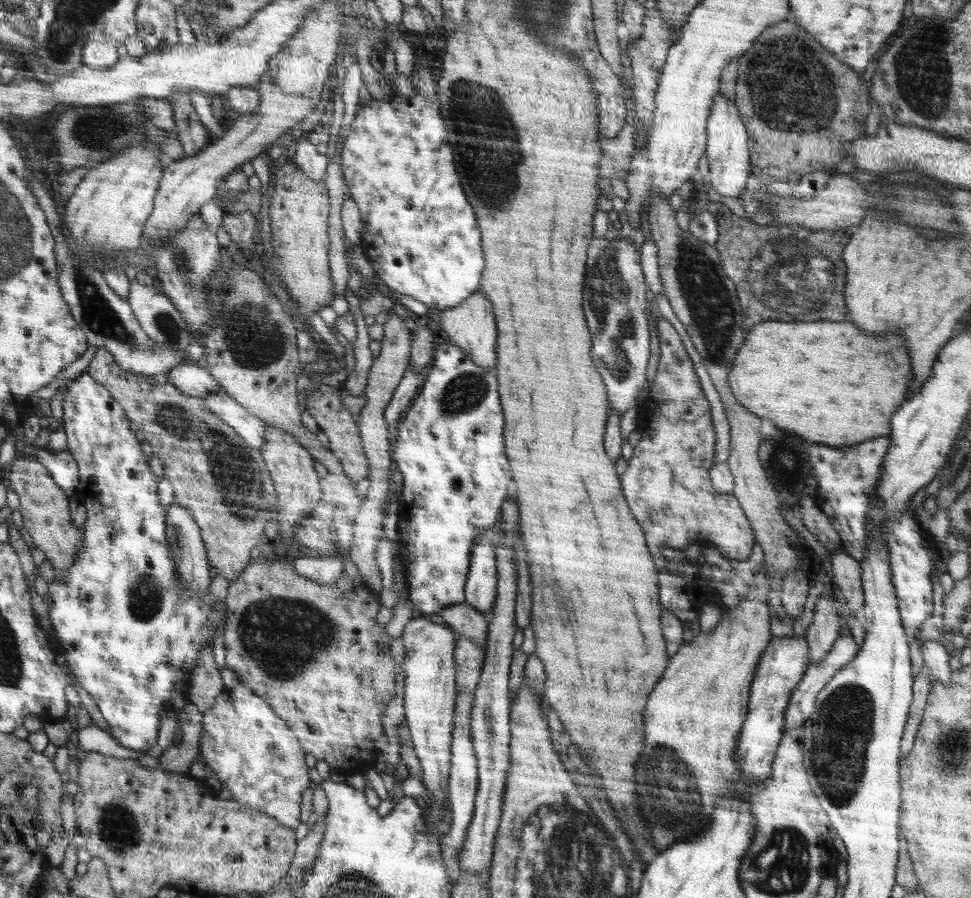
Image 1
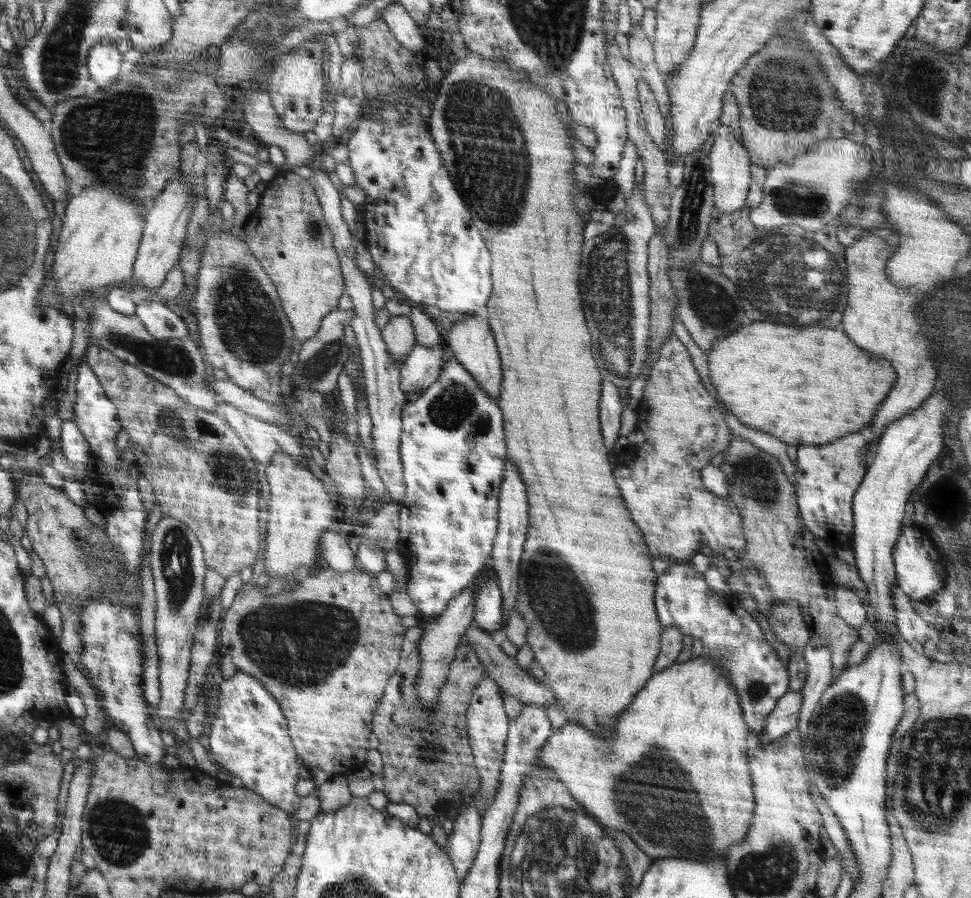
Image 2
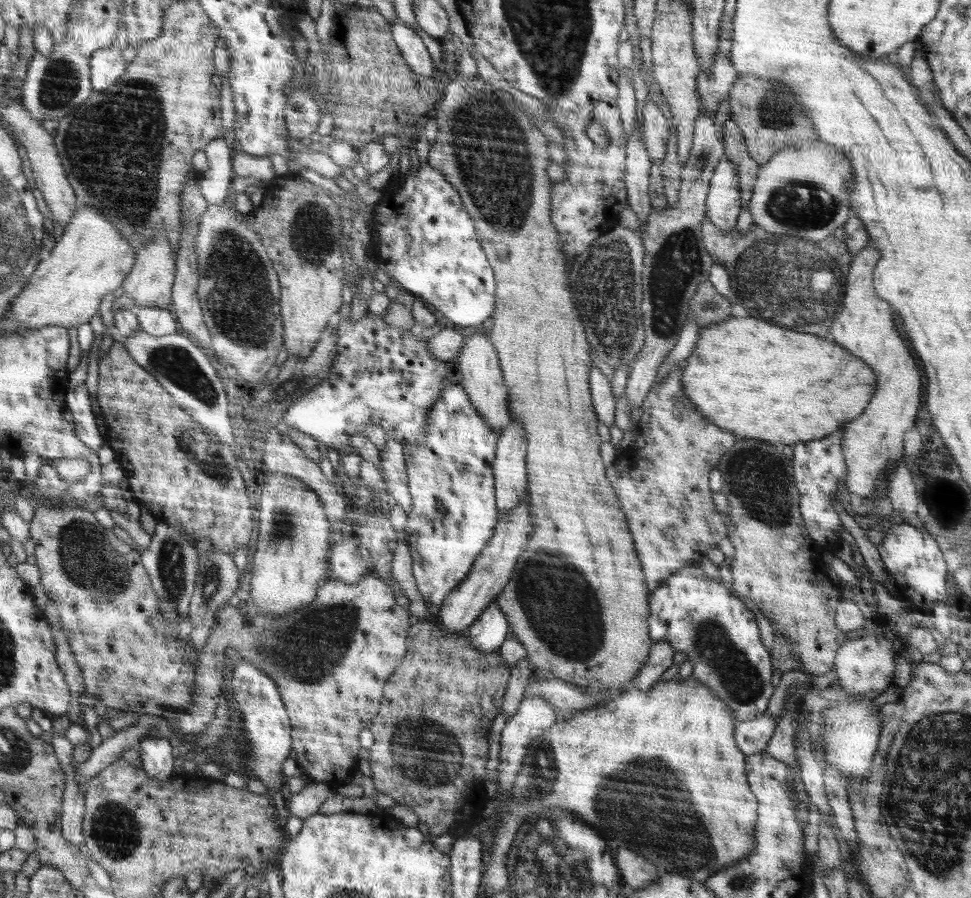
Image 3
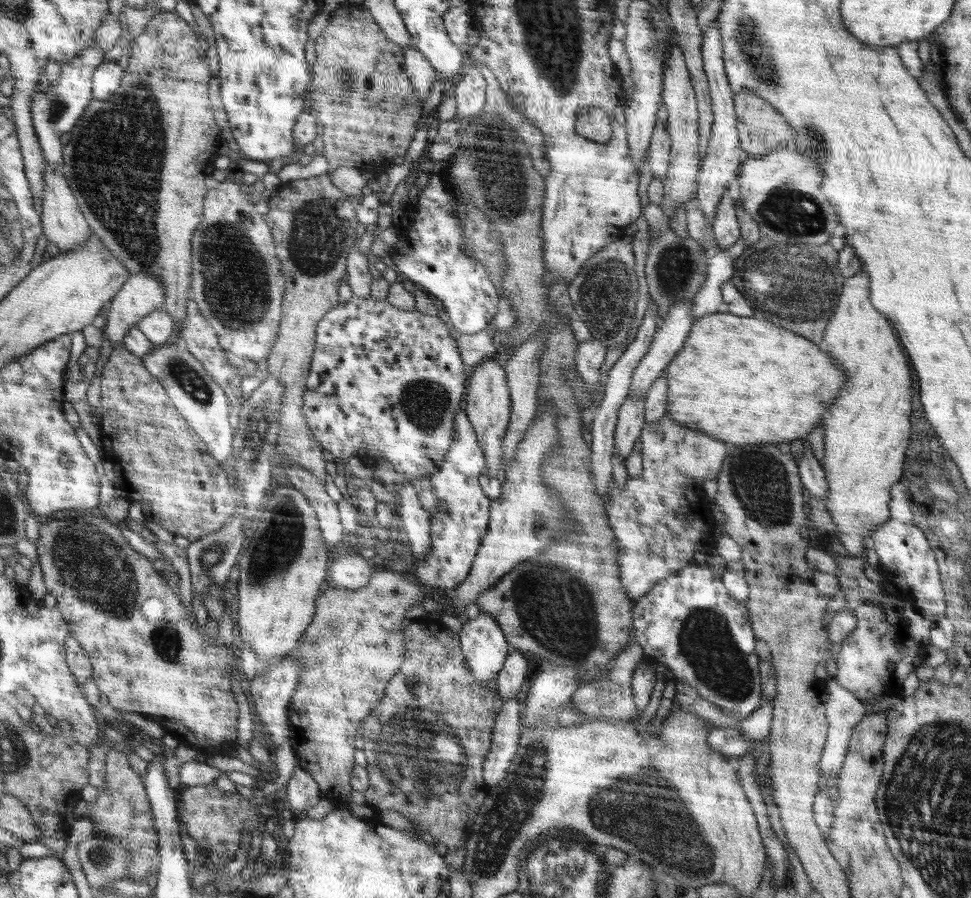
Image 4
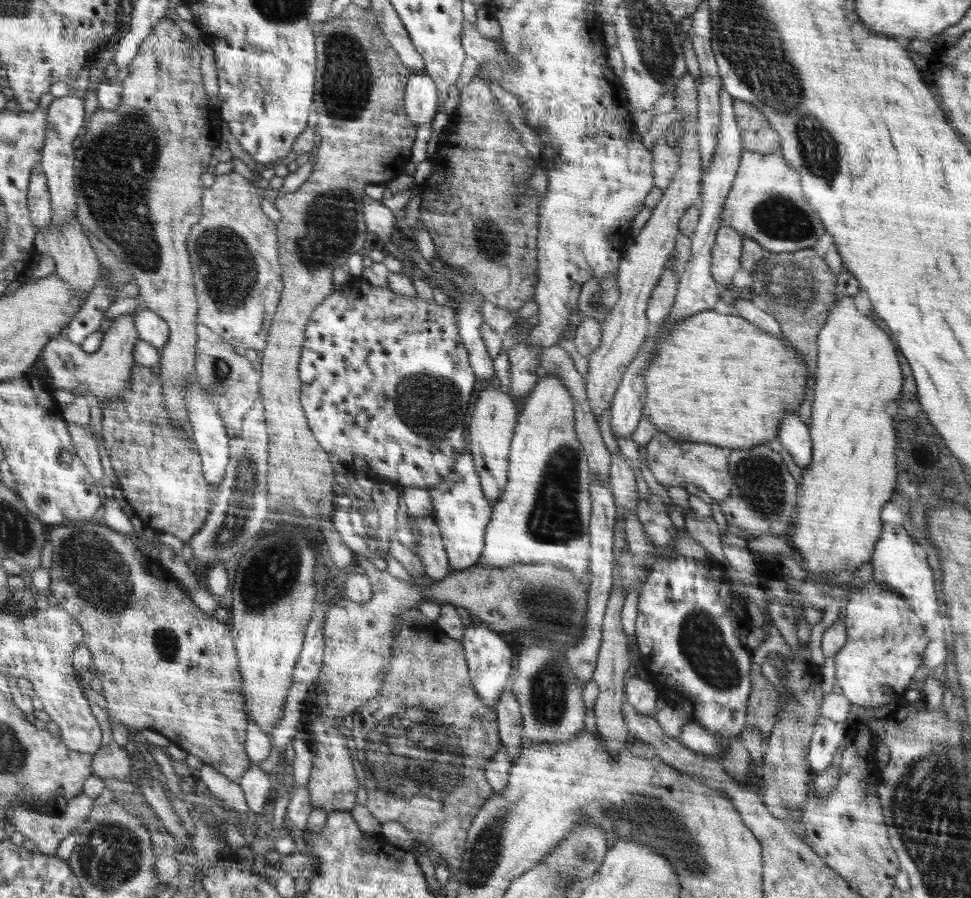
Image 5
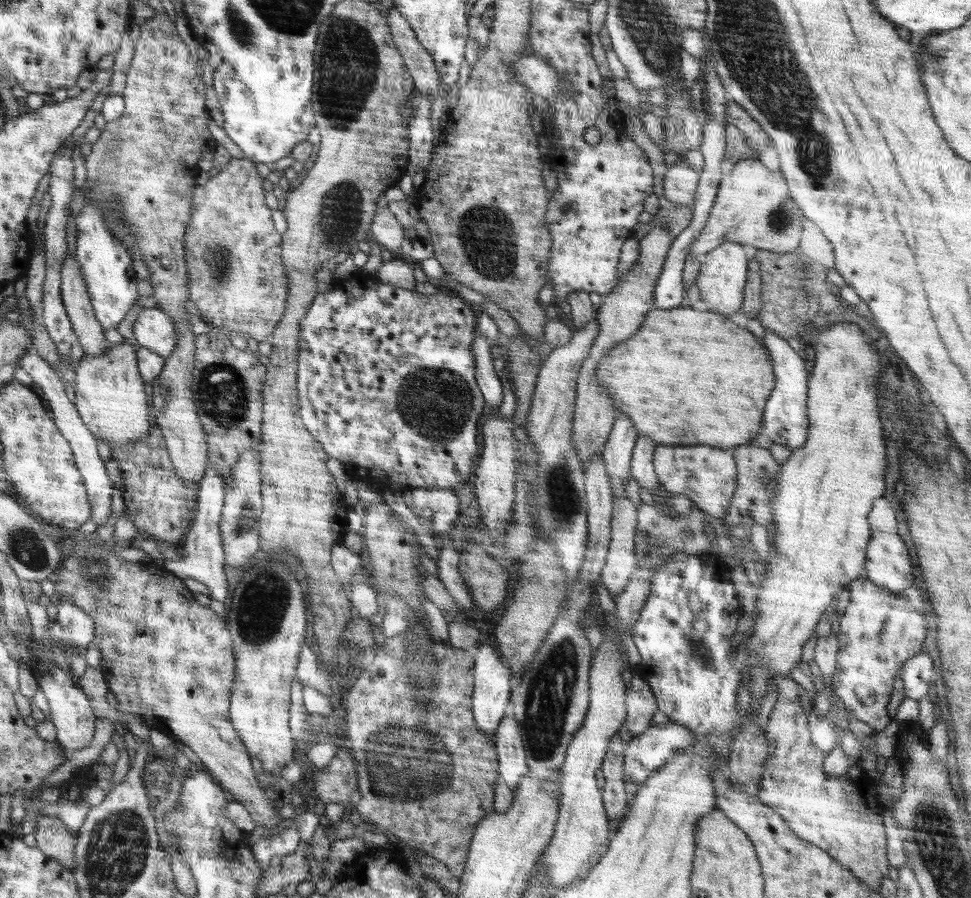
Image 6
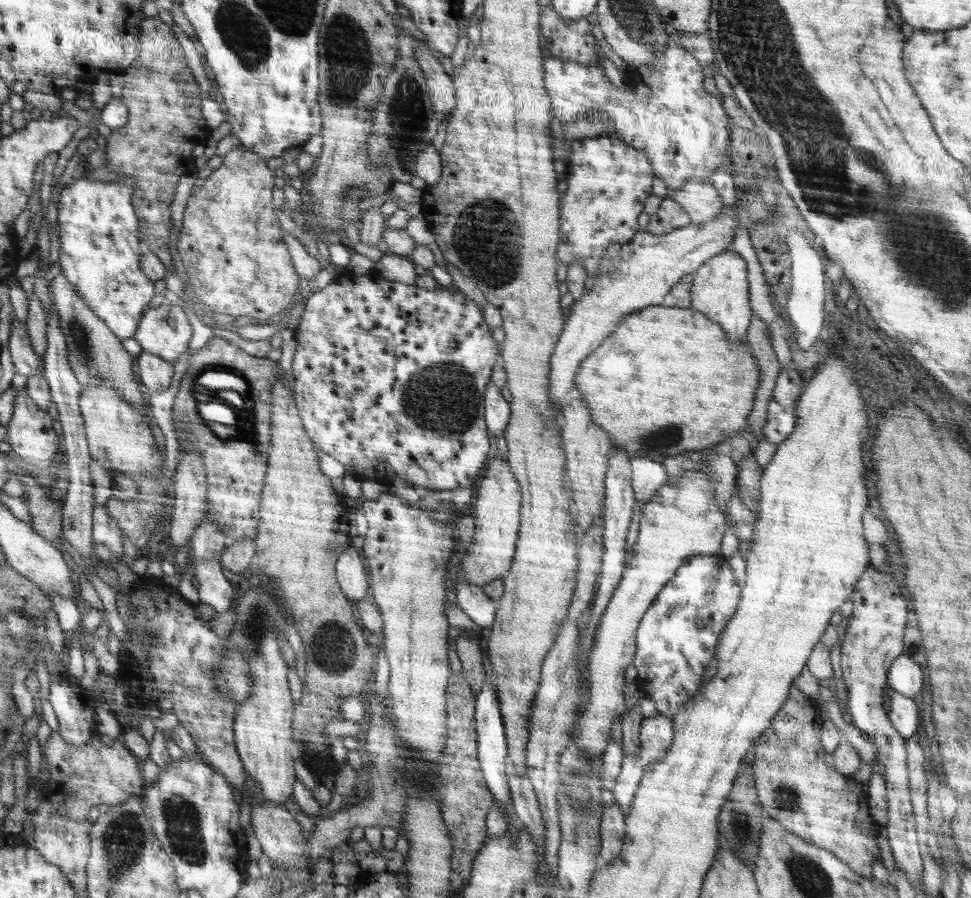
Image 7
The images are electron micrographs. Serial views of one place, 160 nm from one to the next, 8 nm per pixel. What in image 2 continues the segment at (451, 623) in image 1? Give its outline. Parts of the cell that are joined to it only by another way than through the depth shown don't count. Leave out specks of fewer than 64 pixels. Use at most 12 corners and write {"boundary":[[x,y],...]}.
{"boundary":[[471,623],[463,641],[488,676],[523,703],[556,704],[545,681],[520,668]]}

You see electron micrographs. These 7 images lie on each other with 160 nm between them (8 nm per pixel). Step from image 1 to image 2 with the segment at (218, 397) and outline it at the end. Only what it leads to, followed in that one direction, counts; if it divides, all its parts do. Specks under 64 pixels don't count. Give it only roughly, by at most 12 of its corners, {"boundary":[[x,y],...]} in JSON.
{"boundary":[[219,401],[216,413],[268,465],[275,452],[308,463],[292,431]]}

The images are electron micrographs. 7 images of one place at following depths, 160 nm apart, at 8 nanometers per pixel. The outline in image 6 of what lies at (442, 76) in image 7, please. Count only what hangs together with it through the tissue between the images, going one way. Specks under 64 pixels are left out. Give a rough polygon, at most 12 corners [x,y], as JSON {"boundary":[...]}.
{"boundary":[[390,7],[393,43],[417,90],[441,84],[433,56],[422,48],[408,18]]}

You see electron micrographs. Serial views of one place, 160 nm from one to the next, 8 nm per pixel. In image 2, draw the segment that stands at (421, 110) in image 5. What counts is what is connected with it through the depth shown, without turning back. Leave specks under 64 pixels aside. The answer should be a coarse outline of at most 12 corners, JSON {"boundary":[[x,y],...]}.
{"boundary":[[400,4],[381,14],[390,32],[412,52],[424,37]]}

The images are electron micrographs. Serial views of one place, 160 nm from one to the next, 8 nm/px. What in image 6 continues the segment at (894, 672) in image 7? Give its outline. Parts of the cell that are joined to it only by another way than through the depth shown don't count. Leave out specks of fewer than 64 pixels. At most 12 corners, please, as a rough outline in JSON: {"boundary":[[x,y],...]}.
{"boundary":[[918,653],[899,670],[905,696],[926,696],[934,664]]}

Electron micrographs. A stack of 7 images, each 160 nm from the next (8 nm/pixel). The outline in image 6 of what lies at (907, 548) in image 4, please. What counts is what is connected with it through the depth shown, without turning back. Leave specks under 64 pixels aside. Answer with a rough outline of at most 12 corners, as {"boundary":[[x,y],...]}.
{"boundary":[[874,531],[864,574],[902,592],[914,586],[898,534]]}

